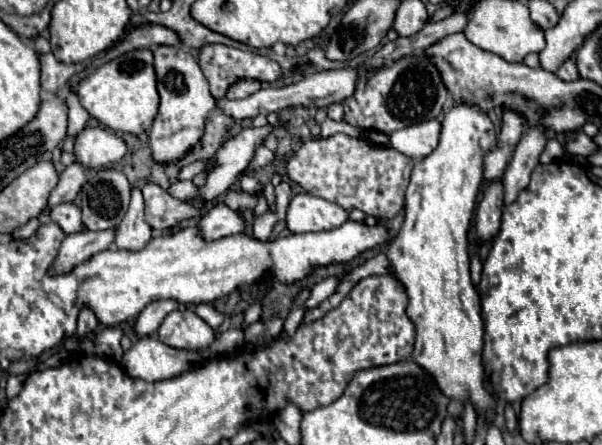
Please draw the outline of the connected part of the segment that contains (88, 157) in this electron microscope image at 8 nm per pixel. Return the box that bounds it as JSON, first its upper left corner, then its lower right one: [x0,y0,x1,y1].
[74,128,128,168]

